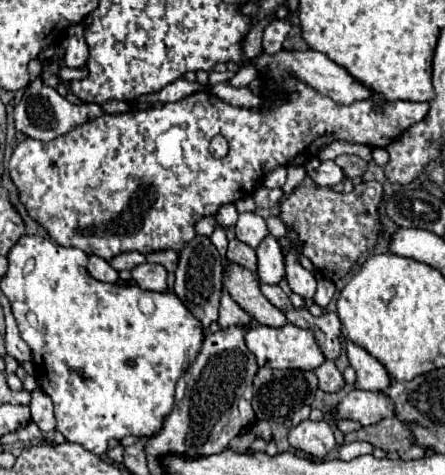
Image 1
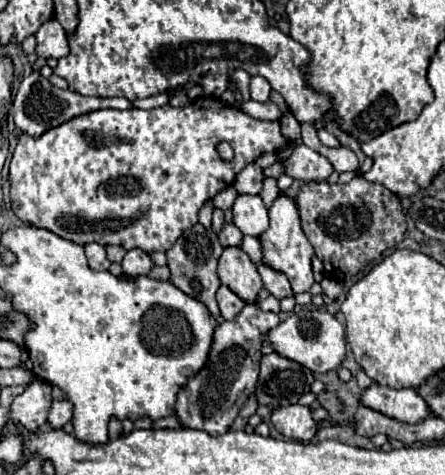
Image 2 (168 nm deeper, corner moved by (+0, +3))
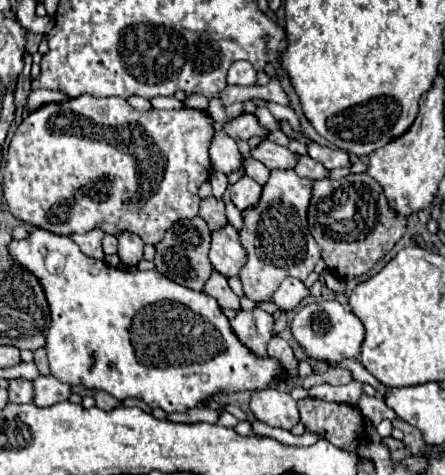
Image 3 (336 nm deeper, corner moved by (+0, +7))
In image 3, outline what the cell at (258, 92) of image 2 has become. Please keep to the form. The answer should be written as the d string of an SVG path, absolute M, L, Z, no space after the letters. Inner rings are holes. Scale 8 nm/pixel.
M266 102L266 104L268 104L268 110L272 112L272 116L274 116L276 120L284 120L284 118L286 118L296 132L302 132L302 126L300 126L300 122L298 122L298 116L296 116L290 108L280 106L280 104L276 104L276 102Z

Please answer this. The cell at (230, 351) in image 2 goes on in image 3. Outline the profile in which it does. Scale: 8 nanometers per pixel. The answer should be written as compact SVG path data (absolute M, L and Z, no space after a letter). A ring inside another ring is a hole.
M254 308L250 312L240 310L232 320L230 326L238 340L256 356L266 356L266 346L272 338L272 328L274 328L274 318L272 314Z

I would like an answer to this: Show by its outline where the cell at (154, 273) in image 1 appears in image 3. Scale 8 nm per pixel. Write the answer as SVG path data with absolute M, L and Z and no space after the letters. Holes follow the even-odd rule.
M124 232L118 236L118 256L126 266L136 266L144 258L144 242L138 236Z

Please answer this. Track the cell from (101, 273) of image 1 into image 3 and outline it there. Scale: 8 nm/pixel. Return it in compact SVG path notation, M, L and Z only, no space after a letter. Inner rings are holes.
M90 230L90 232L86 232L86 234L72 234L70 238L80 246L80 250L82 250L86 256L96 258L96 260L104 260L104 252L102 252L104 232L102 232L102 230Z

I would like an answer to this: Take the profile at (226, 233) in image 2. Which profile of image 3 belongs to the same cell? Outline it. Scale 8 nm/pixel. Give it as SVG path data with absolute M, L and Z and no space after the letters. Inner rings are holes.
M214 196L200 202L200 216L206 220L210 230L220 230L228 224L226 206L224 206L222 200L216 200Z

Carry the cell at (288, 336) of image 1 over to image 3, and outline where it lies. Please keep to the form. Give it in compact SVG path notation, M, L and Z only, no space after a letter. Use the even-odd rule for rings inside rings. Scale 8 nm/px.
M330 300L324 306L322 304L308 304L300 308L290 324L294 340L304 348L306 356L316 360L316 362L342 362L346 358L354 358L360 352L360 344L364 340L364 326L362 322L346 310L340 302Z

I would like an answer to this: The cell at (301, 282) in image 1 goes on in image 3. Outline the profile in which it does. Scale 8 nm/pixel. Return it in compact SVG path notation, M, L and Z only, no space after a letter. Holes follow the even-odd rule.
M294 170L270 172L270 180L262 188L258 206L242 214L244 228L240 230L240 240L248 252L248 262L240 272L240 280L250 300L268 300L284 278L294 276L298 280L306 280L314 270L320 250L306 222L310 196L312 180L296 176Z

